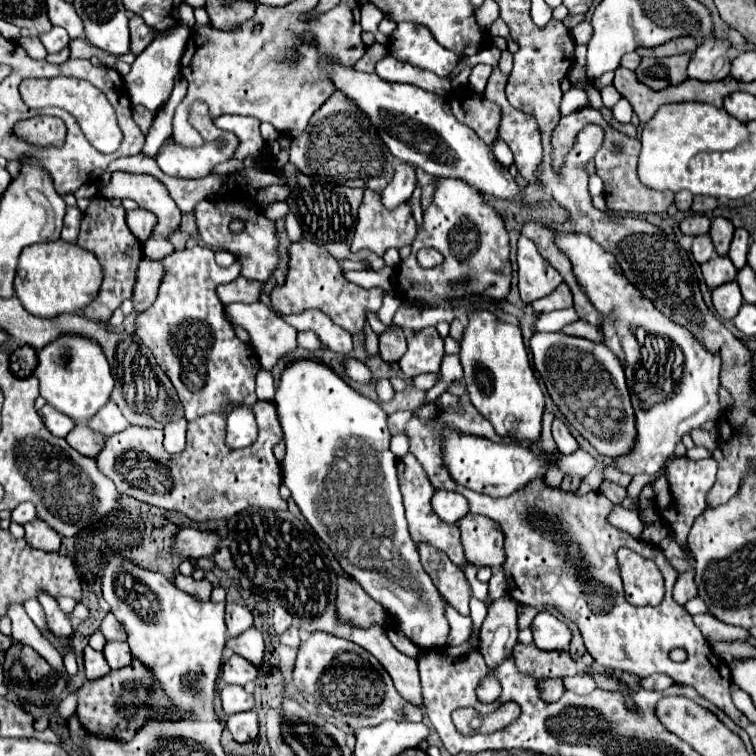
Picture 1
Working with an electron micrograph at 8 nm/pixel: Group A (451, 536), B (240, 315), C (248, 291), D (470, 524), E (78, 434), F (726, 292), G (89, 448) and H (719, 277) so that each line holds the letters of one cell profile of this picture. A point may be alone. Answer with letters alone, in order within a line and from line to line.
A
B
C
D
E G
F
H

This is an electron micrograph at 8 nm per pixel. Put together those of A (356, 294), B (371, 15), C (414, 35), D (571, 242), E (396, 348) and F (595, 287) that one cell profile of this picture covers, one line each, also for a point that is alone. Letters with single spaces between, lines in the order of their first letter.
A
B
C
D F
E

